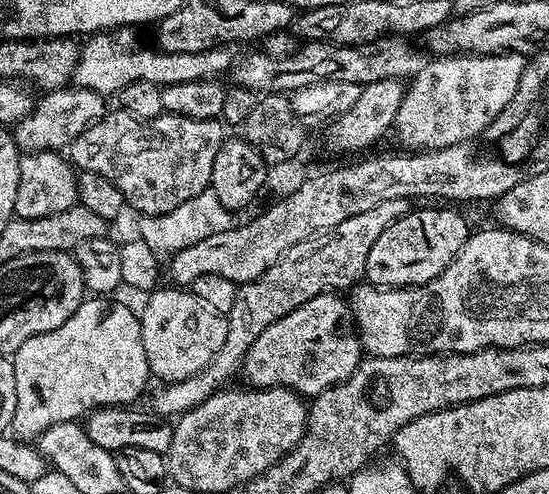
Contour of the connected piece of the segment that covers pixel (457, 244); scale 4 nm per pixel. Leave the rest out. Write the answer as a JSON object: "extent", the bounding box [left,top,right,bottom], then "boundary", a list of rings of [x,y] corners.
{"extent":[364,205,471,287],"boundary":[[[433,205],[437,207],[425,207],[422,211],[411,209],[403,217],[399,217],[371,245],[371,253],[367,253],[364,278],[375,287],[418,287],[443,273],[447,265],[463,249],[463,245],[469,240],[471,227],[465,224],[465,219],[457,210],[449,205]]]}

